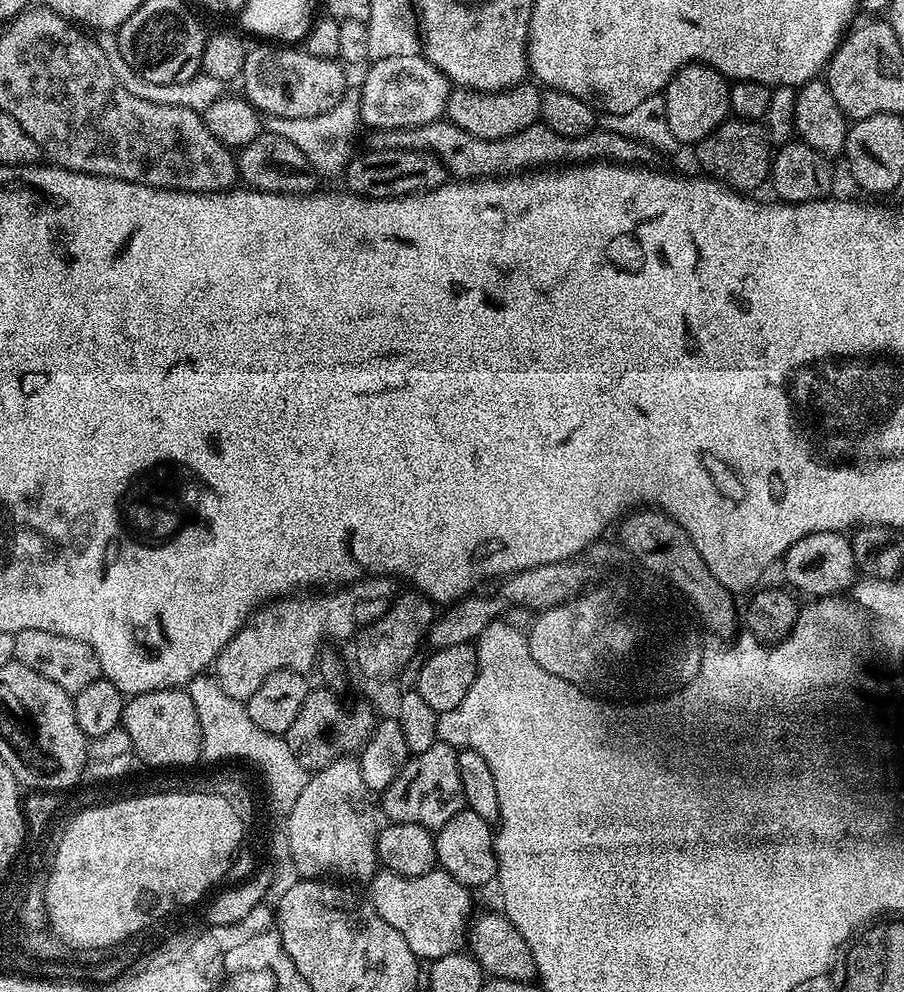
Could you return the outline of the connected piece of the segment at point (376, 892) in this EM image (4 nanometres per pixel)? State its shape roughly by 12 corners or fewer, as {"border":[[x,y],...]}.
{"border":[[380,870],[366,896],[421,961],[465,947],[473,893]]}

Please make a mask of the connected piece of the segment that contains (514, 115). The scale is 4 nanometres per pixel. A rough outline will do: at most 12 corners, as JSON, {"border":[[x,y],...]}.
{"border":[[456,88],[447,119],[487,140],[540,120],[541,89]]}

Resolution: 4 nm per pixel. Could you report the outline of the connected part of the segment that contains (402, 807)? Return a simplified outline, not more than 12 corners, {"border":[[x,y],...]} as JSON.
{"border":[[457,749],[408,759],[379,797],[387,819],[439,830],[465,811]]}

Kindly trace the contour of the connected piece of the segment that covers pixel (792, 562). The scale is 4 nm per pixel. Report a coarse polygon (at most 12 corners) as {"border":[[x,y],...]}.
{"border":[[843,532],[798,538],[787,587],[804,598],[847,593],[858,579]]}

